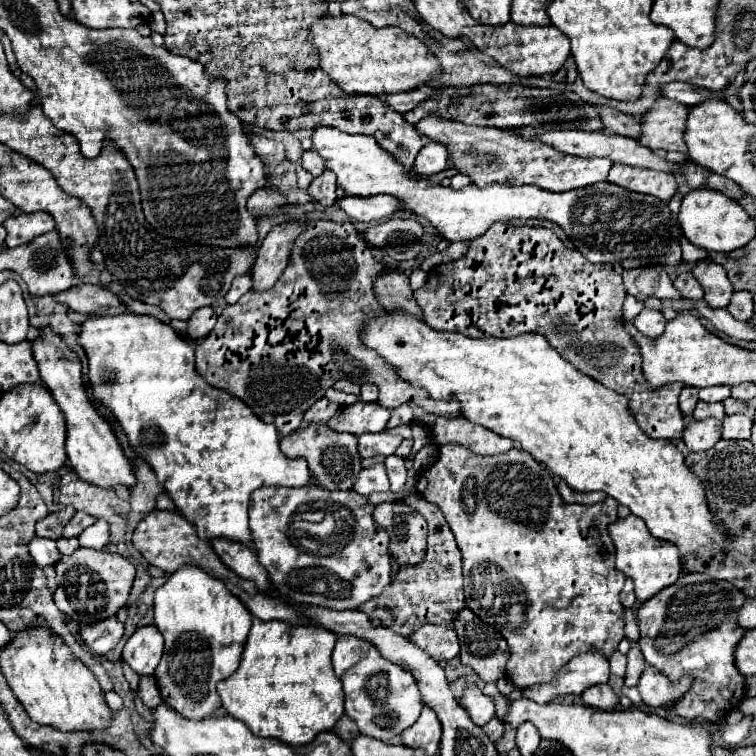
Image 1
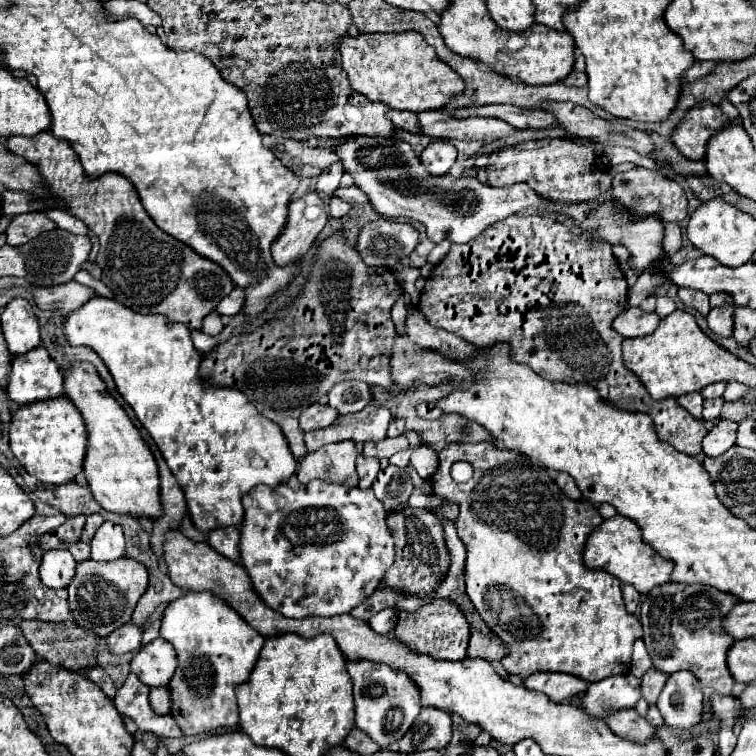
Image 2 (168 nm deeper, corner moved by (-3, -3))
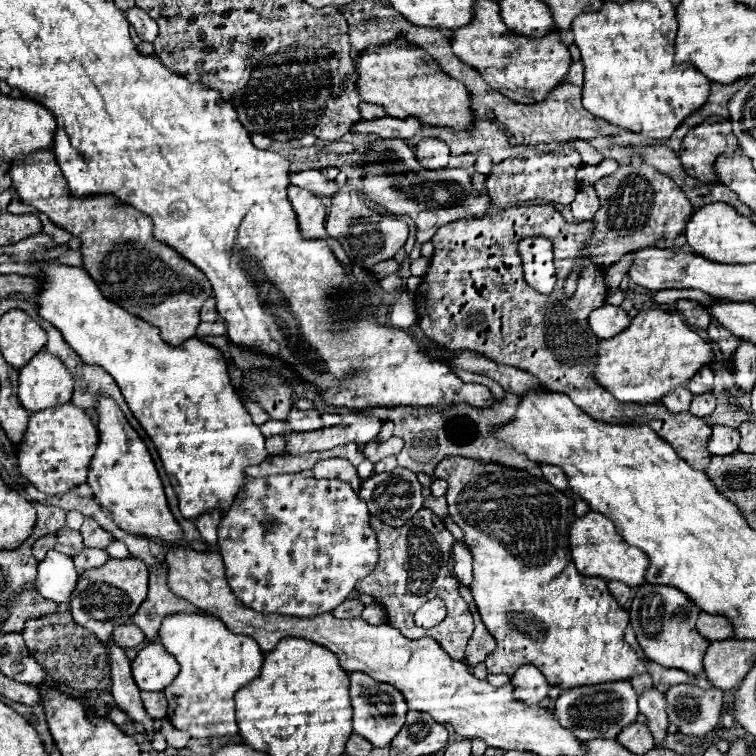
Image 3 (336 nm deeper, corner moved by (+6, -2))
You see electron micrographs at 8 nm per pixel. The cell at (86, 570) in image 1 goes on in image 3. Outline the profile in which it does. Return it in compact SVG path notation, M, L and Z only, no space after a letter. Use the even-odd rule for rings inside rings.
M138 558L108 560L100 568L92 568L80 574L80 580L72 592L70 614L82 628L96 634L108 650L108 640L114 626L130 622L130 616L138 610L148 592L148 568Z

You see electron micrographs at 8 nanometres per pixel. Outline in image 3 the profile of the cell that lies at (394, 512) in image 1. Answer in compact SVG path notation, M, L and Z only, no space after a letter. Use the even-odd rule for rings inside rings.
M426 508L416 512L416 516L412 516L412 520L408 520L408 524L400 528L392 528L376 520L376 516L370 518L370 526L374 528L378 542L380 542L380 560L376 568L372 570L372 574L368 574L364 580L356 584L356 590L370 594L380 604L384 604L388 612L388 624L400 630L402 636L412 638L412 640L432 636L442 646L442 650L448 652L454 660L464 660L464 648L472 636L474 622L472 622L468 604L458 594L456 574L448 570L448 564L452 558L454 536L446 530L442 520L438 528L436 516ZM432 598L444 600L448 614L444 622L440 622L434 628L428 628L428 630L418 628L414 624L414 612Z

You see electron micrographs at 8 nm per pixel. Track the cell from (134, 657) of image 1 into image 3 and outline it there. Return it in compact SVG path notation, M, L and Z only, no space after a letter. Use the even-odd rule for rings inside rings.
M158 640L146 644L132 660L132 676L140 690L164 690L178 670L176 658Z

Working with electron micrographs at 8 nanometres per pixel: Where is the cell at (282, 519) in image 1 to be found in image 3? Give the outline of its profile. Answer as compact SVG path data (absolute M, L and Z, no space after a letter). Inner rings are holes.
M280 474L280 476L270 476L270 478L248 480L236 494L234 504L224 514L218 526L218 548L226 564L226 580L242 604L248 604L248 608L256 612L276 612L276 614L300 616L300 618L312 618L324 612L332 612L338 604L342 604L346 598L354 594L356 582L368 576L368 572L372 572L372 568L376 568L376 562L378 562L378 540L376 540L376 532L372 532L370 528L370 512L366 504L360 500L360 496L350 488L350 484L344 484L338 478L318 480L318 478L302 476L302 474Z

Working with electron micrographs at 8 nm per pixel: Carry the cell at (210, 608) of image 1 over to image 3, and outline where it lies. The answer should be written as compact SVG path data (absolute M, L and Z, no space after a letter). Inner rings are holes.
M178 612L164 618L164 624L160 626L158 640L162 646L178 660L180 672L172 680L172 684L164 690L164 696L168 700L168 720L182 732L188 732L196 738L208 738L208 736L230 736L238 732L236 718L234 718L234 694L244 684L254 680L260 674L264 652L258 648L258 644L250 636L234 634L224 628L222 620L216 620L216 616L208 616L206 612Z

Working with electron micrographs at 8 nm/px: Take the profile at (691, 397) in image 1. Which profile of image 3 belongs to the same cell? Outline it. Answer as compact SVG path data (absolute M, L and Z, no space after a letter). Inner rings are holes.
M676 388L672 392L668 392L662 400L660 400L670 412L684 412L690 408L692 402L692 392L688 388Z

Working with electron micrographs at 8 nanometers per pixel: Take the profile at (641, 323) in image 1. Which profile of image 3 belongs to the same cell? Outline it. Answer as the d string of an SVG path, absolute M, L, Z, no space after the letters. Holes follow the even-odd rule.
M604 304L596 308L588 318L588 324L598 338L612 338L620 334L624 328L628 328L630 322L632 318L620 306L612 306L612 304Z

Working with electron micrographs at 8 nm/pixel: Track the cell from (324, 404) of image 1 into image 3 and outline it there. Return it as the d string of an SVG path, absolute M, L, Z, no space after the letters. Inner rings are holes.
M292 408L290 414L288 414L288 420L290 420L290 428L294 432L318 430L322 426L318 410L298 410L298 408Z

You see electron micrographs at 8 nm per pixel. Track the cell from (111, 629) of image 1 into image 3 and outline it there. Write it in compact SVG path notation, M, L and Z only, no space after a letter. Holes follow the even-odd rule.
M136 624L116 626L114 632L112 632L112 638L114 638L114 644L124 648L124 650L126 648L134 648L134 646L144 642L144 634L142 634L142 630Z

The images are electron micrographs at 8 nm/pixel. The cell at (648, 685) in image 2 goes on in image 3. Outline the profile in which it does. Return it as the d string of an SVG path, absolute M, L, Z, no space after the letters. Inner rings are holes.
M654 686L646 688L638 696L638 708L648 720L648 728L656 740L656 746L662 744L662 738L668 728L668 716L666 716L666 700L664 694L658 692Z

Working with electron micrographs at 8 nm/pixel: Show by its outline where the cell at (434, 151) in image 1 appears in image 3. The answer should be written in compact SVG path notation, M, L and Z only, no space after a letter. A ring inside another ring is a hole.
M422 138L416 144L416 158L422 168L440 170L448 166L450 150L448 150L448 144L438 138Z

